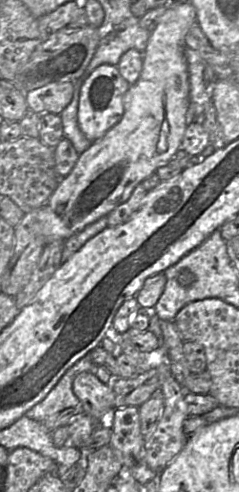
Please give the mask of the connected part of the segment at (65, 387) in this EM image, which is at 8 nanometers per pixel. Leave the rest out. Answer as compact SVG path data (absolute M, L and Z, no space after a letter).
M80 369L67 370L47 396L28 410L25 416L43 422L48 417L67 408L81 405L72 388L74 378L81 372L84 371L80 371Z

